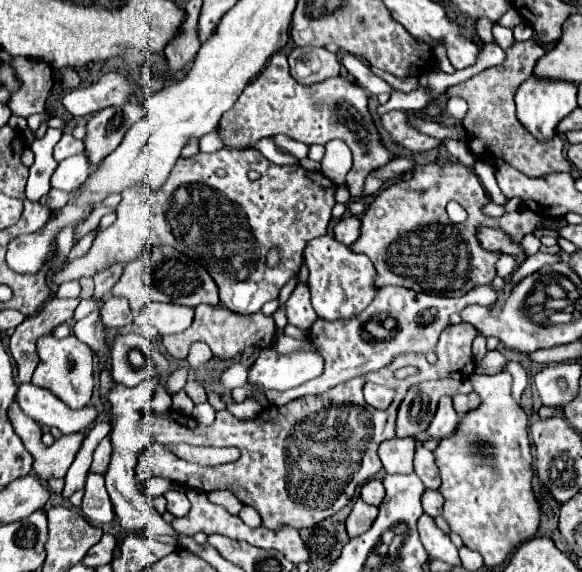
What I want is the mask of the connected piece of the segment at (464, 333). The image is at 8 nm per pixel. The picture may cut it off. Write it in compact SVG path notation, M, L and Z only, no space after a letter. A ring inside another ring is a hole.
M469 323L449 325L439 337L439 359L435 365L425 363L423 355L397 357L397 361L393 361L389 367L345 381L329 389L325 395L307 395L283 407L271 405L251 421L235 419L229 411L217 411L215 423L201 425L193 417L173 409L163 413L147 411L141 415L139 427L143 427L153 439L137 457L137 479L145 483L149 477L157 475L205 493L213 489L227 489L243 505L255 507L261 513L267 529L277 529L281 525L291 525L297 529L313 527L345 507L355 495L357 485L373 479L383 469L377 447L385 439L395 437L397 407L411 385L445 377L467 379L475 371L471 353L471 341L475 335L477 329L469 327ZM405 365L419 367L419 373L407 379L397 379L395 371ZM369 381L395 389L395 403L391 403L387 409L369 407L363 399L363 385ZM177 443L197 447L237 447L241 457L227 465L201 467L173 455L171 447Z

